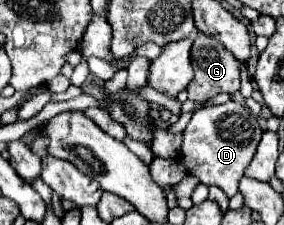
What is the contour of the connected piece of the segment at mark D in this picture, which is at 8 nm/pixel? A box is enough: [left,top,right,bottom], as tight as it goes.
[181,100,261,198]

